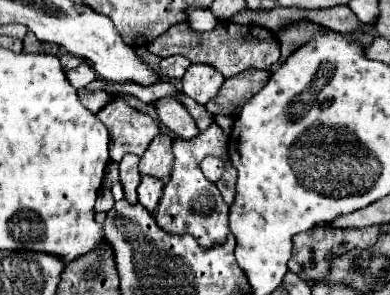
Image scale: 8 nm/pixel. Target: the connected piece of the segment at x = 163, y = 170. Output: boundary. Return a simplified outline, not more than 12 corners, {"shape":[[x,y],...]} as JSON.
{"shape":[[158,135],[142,155],[140,173],[168,179],[172,137]]}

